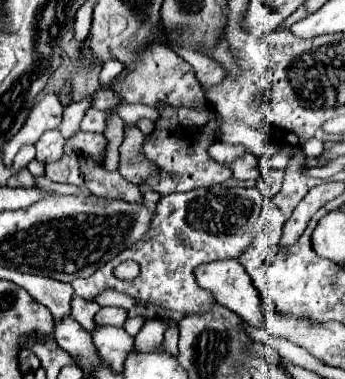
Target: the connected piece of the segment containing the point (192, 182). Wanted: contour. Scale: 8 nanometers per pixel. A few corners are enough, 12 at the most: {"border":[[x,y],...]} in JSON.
{"border":[[157,108],[141,152],[161,168],[159,194],[231,178],[207,154],[219,140],[211,108]]}

